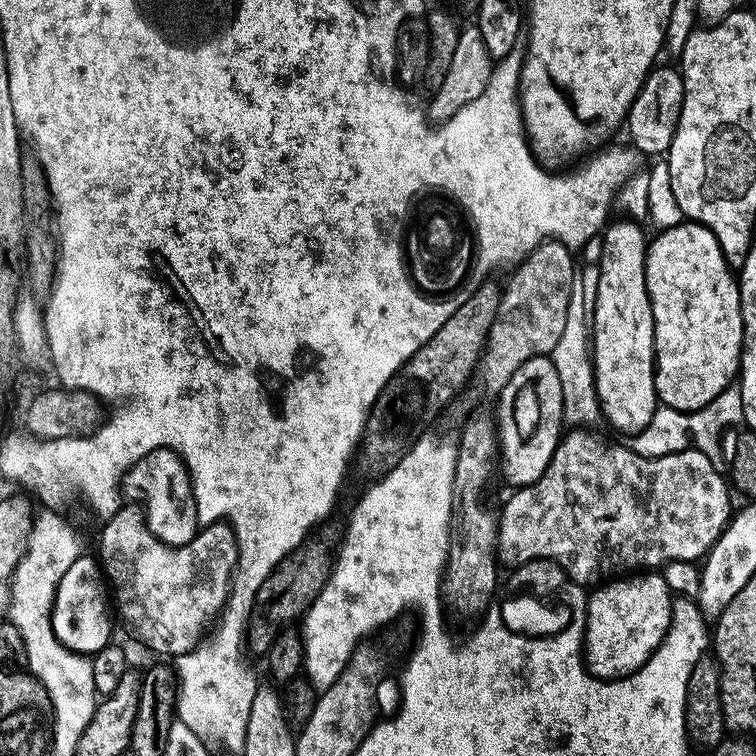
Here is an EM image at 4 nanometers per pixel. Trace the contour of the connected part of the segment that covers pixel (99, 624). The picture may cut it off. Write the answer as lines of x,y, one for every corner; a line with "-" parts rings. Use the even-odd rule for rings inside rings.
81,554
62,574
56,586
56,596
52,599
54,634
58,642
70,651
94,654
105,648
113,639
111,619
113,620
113,617
110,615
110,604
106,599
106,580
102,569
93,557
91,560
87,554

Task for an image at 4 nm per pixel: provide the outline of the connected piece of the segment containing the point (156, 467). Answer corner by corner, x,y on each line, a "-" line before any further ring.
155,448
145,452
140,461
130,465
122,479
123,495
129,496
137,505
144,504
142,512
145,524
156,538
164,544
189,544
198,531
196,509
191,505
191,480
184,461
176,452
168,448

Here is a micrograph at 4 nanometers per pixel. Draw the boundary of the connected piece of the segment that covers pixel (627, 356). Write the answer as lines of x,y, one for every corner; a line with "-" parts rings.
619,218
620,220
613,219
611,223
603,229
602,241
604,245
601,246
600,252
600,273
596,276
596,285
594,291
597,294
596,309
590,314
590,339
591,339
591,355
592,355
592,368
593,374
596,378
596,392
600,404
600,410
603,419
613,424
620,432
628,432
627,434
635,434
641,432
645,426
650,422
650,418
654,418
658,401
656,399
656,387
654,386
654,374
656,373
656,351
654,350
654,314
650,310
650,298
646,290
646,270
644,263
646,262
646,254
648,253
649,241
644,240
644,232
639,223
630,221
626,218

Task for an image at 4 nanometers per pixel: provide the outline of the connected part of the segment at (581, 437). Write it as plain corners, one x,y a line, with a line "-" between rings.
580,426
575,430
568,430
563,433
562,439
556,445
554,454
542,474
533,484
525,484
517,487
516,492
504,504
504,509
499,509
498,523
496,526
496,550
501,565
508,564
509,569
517,568
522,562
530,562
538,558
546,558
558,562
566,573
567,579
574,584
583,586
596,586
608,578
620,578
625,574
635,573
637,570
656,570
668,564
672,560
699,561
707,556
708,551
716,545
716,539
724,533
730,517
733,515
732,500
728,497
730,484
727,479
720,477
717,465
706,454
702,454
697,448
687,448
674,454
665,456
640,456
627,443
607,444
599,440
594,431
587,427

